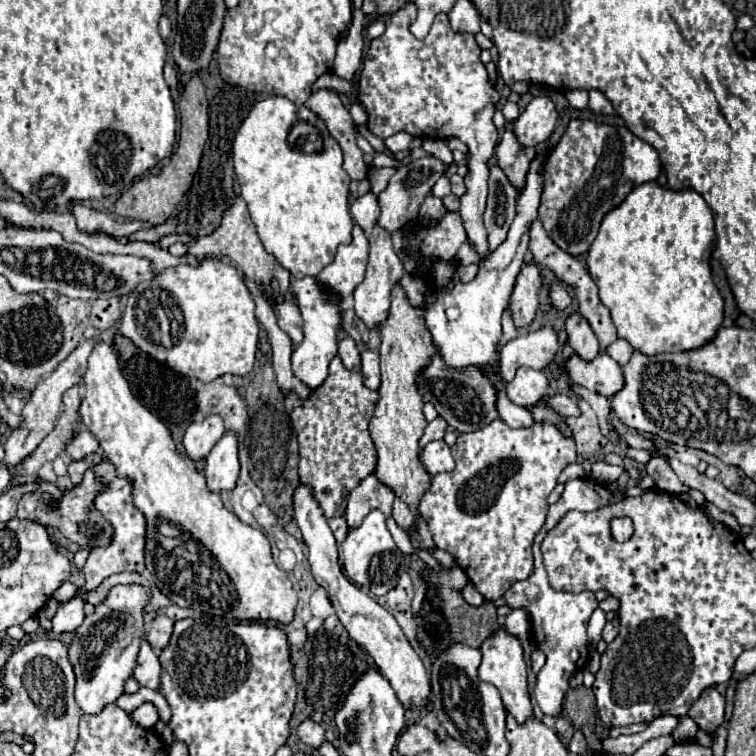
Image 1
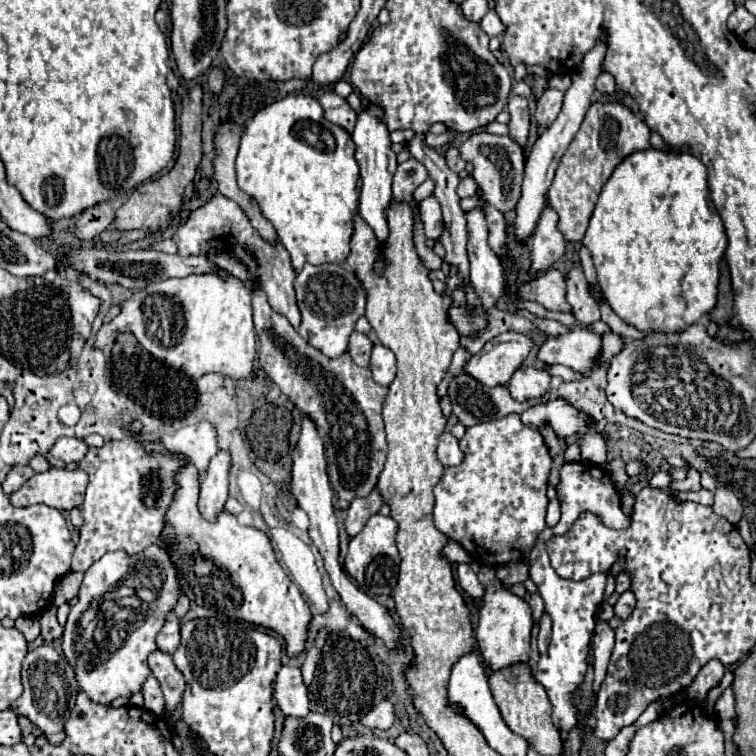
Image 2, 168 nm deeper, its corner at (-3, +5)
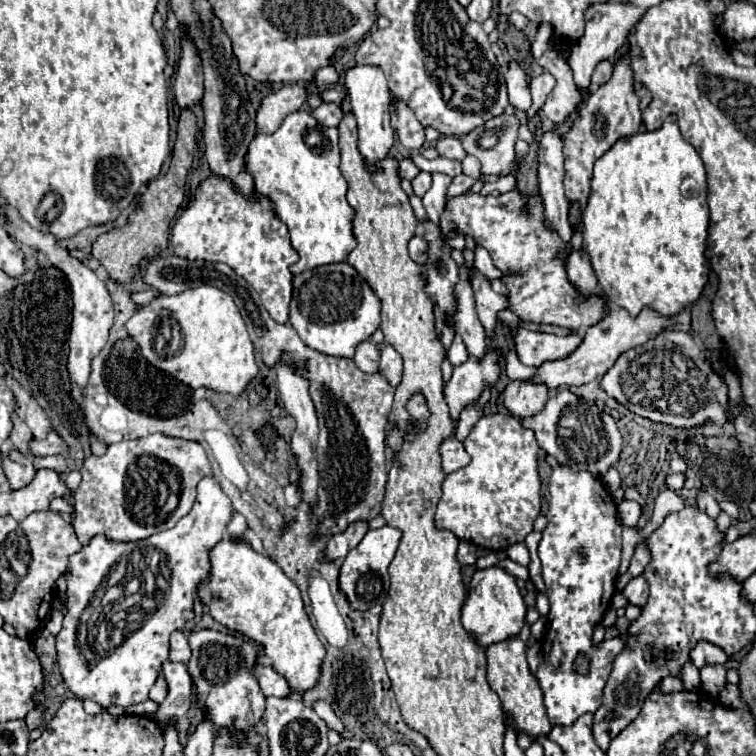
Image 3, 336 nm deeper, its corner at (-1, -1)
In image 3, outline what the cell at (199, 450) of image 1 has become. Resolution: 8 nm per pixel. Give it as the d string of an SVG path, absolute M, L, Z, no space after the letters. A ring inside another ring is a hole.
M155 433L145 439L113 443L105 455L89 455L83 461L83 479L75 491L73 527L77 539L81 545L97 535L111 541L141 541L157 531L171 529L189 513L197 483L209 473L211 463L197 441Z

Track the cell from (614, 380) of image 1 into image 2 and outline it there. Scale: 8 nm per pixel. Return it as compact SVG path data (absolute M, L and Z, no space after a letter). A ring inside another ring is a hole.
M573 327L563 335L547 337L537 351L537 359L547 365L561 363L577 373L589 375L597 351L601 351L601 337L589 327Z

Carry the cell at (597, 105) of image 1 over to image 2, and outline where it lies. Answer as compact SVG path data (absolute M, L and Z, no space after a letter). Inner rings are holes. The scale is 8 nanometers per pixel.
M601 71L601 75L597 77L595 87L597 87L597 91L601 91L601 93L613 93L613 91L615 91L615 79L613 79L613 75L607 73L607 71Z

